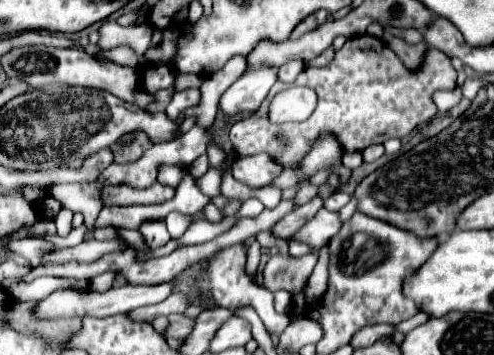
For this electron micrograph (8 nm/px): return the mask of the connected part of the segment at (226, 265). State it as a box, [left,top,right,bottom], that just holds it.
[194,243,290,337]

